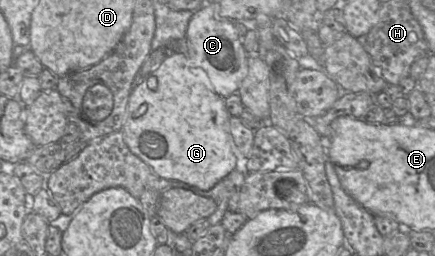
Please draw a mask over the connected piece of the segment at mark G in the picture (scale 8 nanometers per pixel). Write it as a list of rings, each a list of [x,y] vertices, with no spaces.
[[[182,52],[168,55],[150,76],[157,79],[156,89],[149,89],[144,80],[130,93],[121,130],[126,145],[161,179],[178,180],[204,191],[211,190],[237,167],[237,157],[232,152],[231,115],[225,107],[225,98],[215,91],[207,73],[201,67],[193,67]]]

